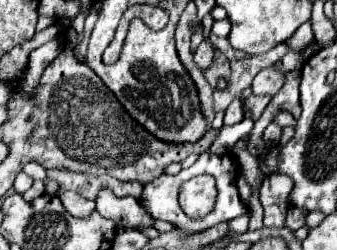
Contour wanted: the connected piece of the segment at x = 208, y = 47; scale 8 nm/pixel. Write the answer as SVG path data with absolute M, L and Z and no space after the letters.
M206 38L200 46L198 46L198 50L194 52L194 62L204 70L204 68L208 68L210 66L210 62L212 62L212 42Z

